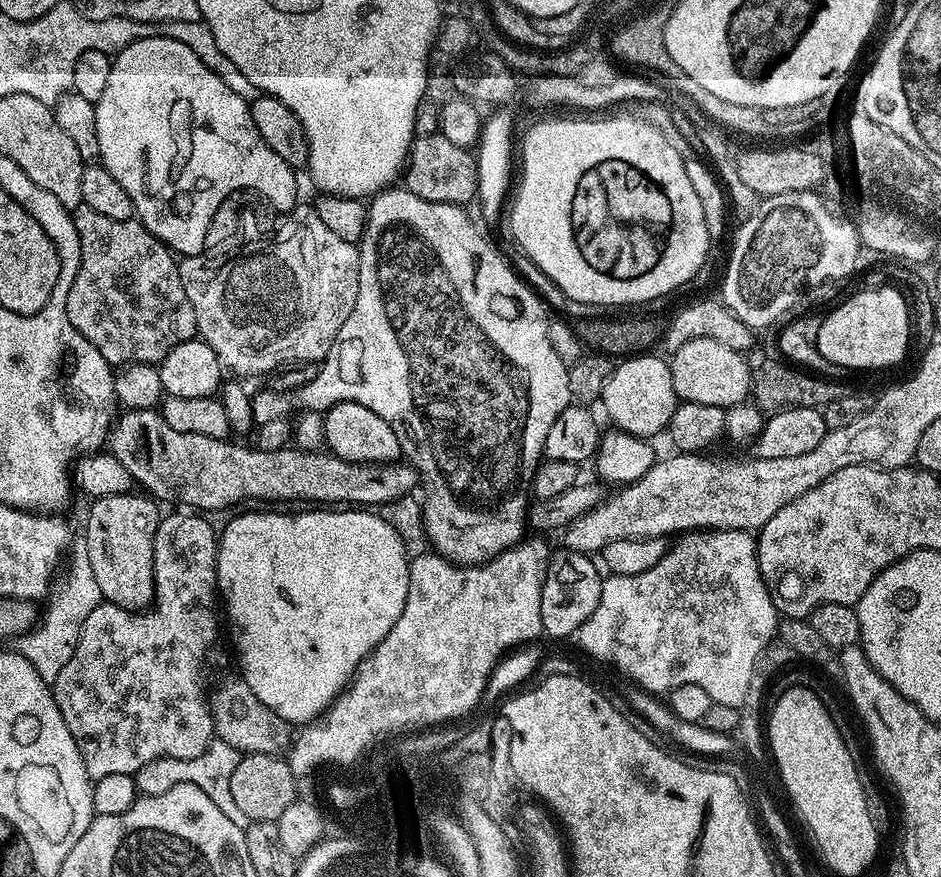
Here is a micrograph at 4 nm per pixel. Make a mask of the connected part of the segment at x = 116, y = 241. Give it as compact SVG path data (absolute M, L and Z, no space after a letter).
M83 206L72 212L78 230L80 265L66 298L66 314L113 366L159 365L164 356L197 335L194 306L186 298L180 266L172 249L151 236L139 219L114 222Z

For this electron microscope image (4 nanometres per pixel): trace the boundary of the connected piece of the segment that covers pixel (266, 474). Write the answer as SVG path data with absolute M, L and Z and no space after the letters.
M127 409L123 411L116 420L113 421L112 429L109 432L108 448L111 455L114 455L122 466L126 467L126 470L131 474L133 481L141 488L146 491L153 499L160 502L176 502L178 506L186 508L195 508L200 512L207 512L212 514L214 510L222 510L228 508L234 504L240 503L242 500L266 500L268 502L286 502L288 500L296 500L298 502L334 502L336 506L365 506L368 508L374 508L377 506L383 506L396 500L401 500L404 496L414 492L414 488L419 485L419 473L413 468L412 465L406 462L393 462L390 464L366 464L366 463L350 463L346 462L345 459L340 459L337 456L326 450L317 451L306 451L295 446L285 446L279 448L276 451L262 451L255 447L249 446L246 448L240 444L234 444L227 439L214 439L210 438L209 435L202 434L187 434L179 433L178 430L171 429L170 426L166 425L165 419L159 414L159 411L155 409L148 409L146 411L134 411Z

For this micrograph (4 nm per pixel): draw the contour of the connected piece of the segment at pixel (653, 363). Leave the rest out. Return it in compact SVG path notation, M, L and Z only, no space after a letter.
M641 354L621 359L612 369L612 377L606 382L602 405L608 411L615 427L630 435L655 438L667 429L678 403L674 382L670 378L667 359L659 360L656 354Z

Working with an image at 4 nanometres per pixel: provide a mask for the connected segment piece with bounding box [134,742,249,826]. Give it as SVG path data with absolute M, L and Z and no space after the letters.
M213 742L209 744L206 752L193 760L155 760L135 772L136 790L140 796L153 796L164 794L166 790L170 790L170 786L193 784L198 786L198 790L202 790L202 794L211 798L214 806L218 806L218 810L222 810L222 814L226 814L230 822L244 826L249 823L246 814L242 814L242 810L234 806L234 798L230 798L230 774L234 774L234 766L238 766L240 757L241 753L234 751L230 746Z

